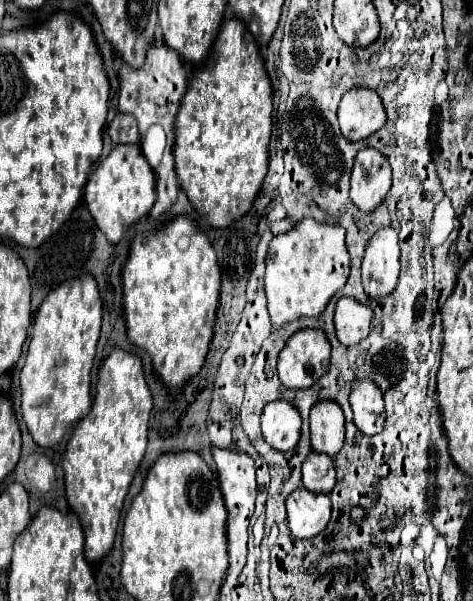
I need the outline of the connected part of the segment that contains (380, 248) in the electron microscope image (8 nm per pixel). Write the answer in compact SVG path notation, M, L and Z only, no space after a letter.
M390 228L378 230L366 244L362 258L362 284L372 298L388 296L400 272L398 232Z

